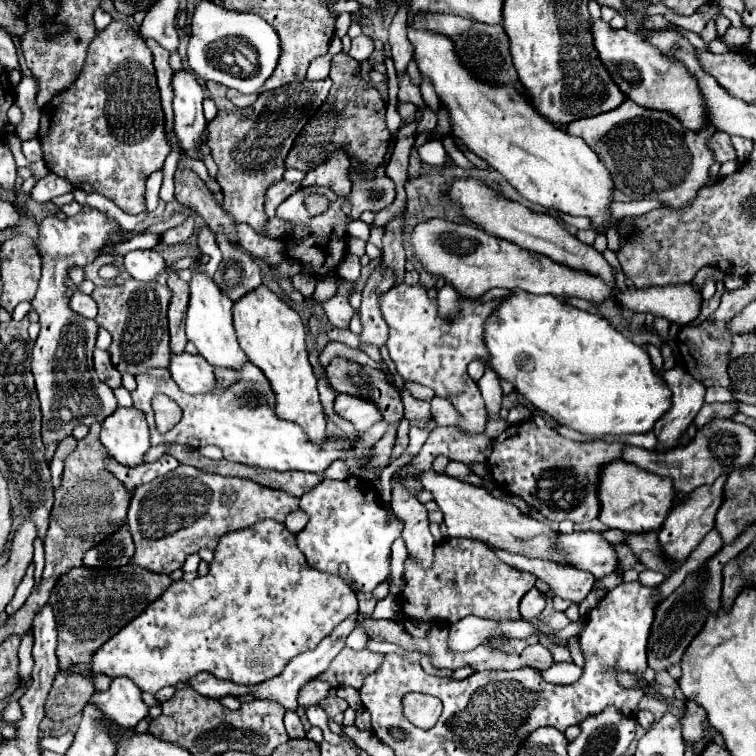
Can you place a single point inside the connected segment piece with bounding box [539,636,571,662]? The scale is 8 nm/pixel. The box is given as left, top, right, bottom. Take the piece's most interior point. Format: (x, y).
(560, 654)

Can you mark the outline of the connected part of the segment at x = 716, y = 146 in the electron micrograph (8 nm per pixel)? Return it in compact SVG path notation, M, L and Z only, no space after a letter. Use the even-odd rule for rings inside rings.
M715 132L713 138L711 138L711 142L709 142L709 146L713 148L713 152L715 152L715 160L717 160L719 164L737 158L735 148L733 148L731 138L729 138L727 132Z

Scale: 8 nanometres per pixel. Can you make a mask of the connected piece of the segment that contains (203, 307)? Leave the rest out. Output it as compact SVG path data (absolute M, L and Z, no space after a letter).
M201 254L193 258L191 274L193 274L193 278L189 282L191 298L189 298L189 310L185 316L187 338L195 344L197 352L209 364L223 366L223 368L239 368L243 362L247 362L247 356L245 356L245 352L241 352L241 346L233 332L233 324L231 324L233 302L229 300L229 296L225 292L221 292L221 288L215 284L215 280L205 274L205 264L201 262Z

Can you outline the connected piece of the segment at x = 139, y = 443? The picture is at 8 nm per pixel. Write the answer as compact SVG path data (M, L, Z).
M119 406L103 422L101 444L123 466L137 466L149 450L149 428L145 414L137 408Z

